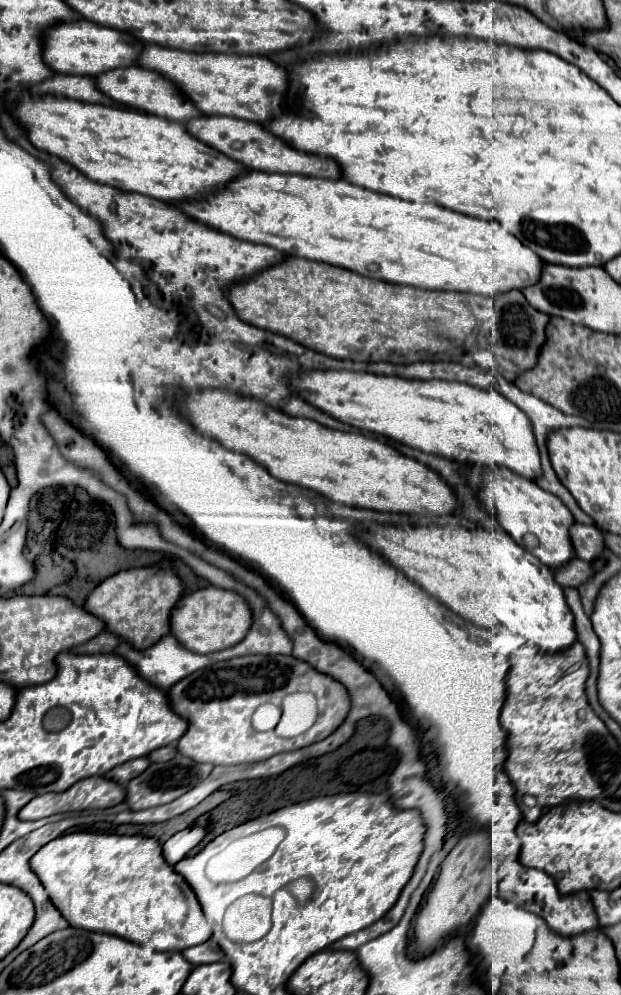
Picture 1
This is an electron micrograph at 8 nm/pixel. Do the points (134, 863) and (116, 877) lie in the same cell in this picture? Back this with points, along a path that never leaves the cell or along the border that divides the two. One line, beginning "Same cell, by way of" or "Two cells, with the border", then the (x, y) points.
Same cell, by way of (132, 872)

